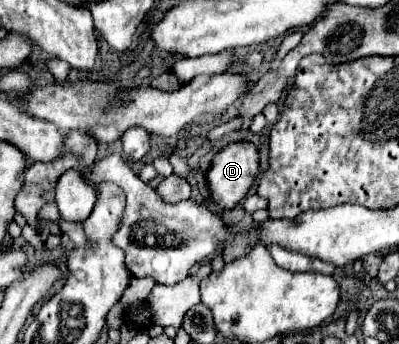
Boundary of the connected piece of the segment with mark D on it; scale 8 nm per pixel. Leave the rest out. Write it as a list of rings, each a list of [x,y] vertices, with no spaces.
[[[252,143],[226,145],[214,155],[206,173],[212,199],[222,209],[234,209],[248,195],[258,167],[258,149]]]

